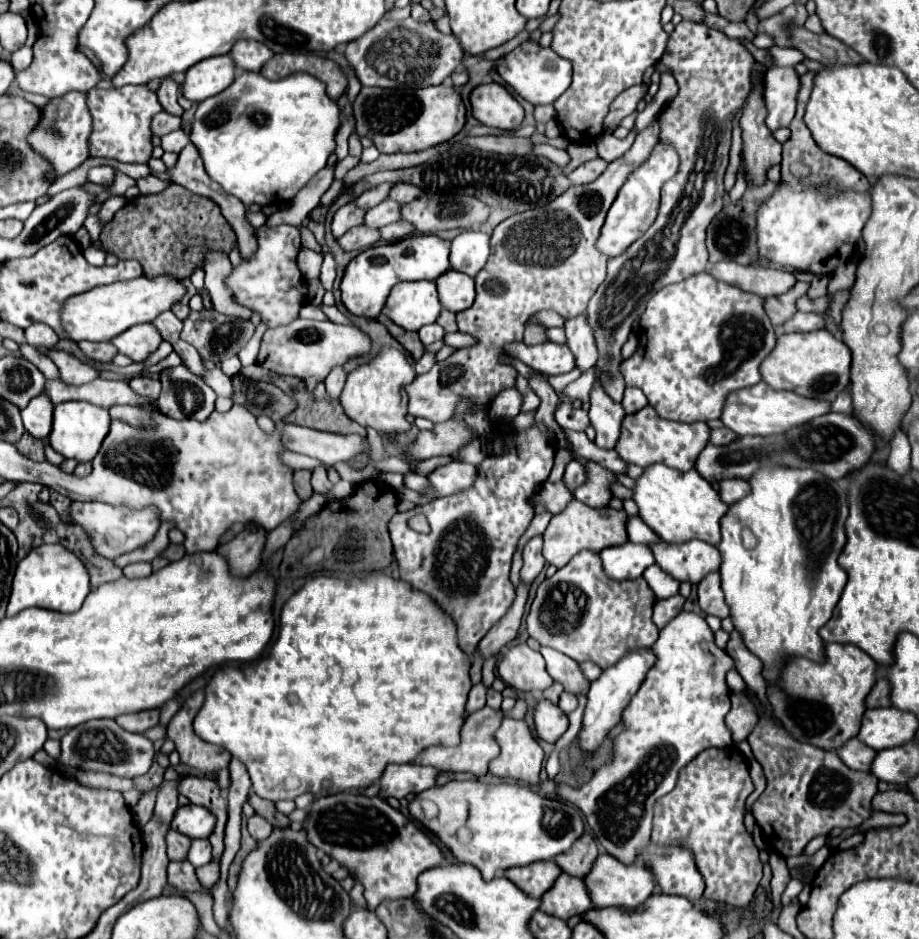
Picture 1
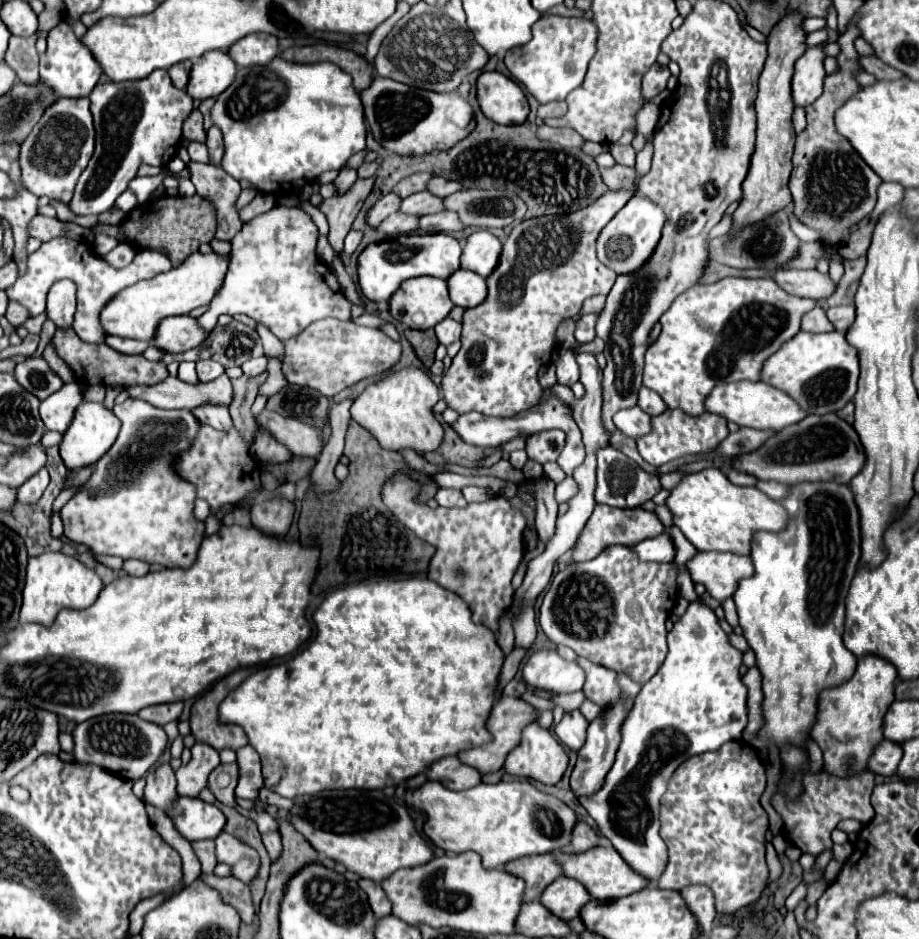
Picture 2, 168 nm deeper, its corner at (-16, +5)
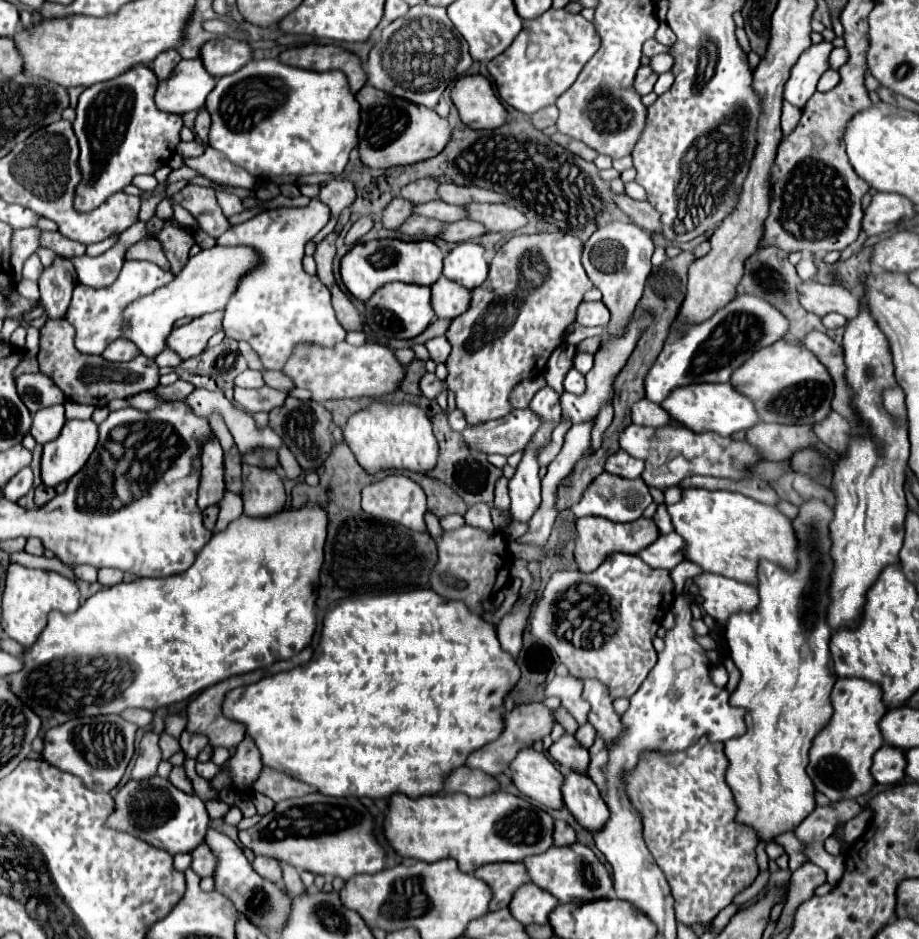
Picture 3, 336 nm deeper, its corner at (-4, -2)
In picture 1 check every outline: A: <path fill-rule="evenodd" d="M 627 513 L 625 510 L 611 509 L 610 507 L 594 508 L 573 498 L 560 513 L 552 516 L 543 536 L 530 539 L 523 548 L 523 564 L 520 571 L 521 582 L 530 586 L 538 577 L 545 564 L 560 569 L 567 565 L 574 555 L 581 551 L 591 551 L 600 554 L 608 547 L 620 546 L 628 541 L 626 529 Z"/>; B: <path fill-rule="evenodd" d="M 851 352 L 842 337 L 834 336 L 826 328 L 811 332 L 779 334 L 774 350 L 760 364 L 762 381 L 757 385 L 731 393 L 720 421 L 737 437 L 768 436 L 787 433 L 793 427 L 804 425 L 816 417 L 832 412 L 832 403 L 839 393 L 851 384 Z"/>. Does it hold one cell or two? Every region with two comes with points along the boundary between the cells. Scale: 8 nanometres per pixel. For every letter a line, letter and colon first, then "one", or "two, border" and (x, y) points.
A: two, border (543, 536), (541, 554), (545, 563)
B: two, border (762, 381), (767, 382), (773, 388), (792, 390), (802, 396), (820, 398), (832, 402)

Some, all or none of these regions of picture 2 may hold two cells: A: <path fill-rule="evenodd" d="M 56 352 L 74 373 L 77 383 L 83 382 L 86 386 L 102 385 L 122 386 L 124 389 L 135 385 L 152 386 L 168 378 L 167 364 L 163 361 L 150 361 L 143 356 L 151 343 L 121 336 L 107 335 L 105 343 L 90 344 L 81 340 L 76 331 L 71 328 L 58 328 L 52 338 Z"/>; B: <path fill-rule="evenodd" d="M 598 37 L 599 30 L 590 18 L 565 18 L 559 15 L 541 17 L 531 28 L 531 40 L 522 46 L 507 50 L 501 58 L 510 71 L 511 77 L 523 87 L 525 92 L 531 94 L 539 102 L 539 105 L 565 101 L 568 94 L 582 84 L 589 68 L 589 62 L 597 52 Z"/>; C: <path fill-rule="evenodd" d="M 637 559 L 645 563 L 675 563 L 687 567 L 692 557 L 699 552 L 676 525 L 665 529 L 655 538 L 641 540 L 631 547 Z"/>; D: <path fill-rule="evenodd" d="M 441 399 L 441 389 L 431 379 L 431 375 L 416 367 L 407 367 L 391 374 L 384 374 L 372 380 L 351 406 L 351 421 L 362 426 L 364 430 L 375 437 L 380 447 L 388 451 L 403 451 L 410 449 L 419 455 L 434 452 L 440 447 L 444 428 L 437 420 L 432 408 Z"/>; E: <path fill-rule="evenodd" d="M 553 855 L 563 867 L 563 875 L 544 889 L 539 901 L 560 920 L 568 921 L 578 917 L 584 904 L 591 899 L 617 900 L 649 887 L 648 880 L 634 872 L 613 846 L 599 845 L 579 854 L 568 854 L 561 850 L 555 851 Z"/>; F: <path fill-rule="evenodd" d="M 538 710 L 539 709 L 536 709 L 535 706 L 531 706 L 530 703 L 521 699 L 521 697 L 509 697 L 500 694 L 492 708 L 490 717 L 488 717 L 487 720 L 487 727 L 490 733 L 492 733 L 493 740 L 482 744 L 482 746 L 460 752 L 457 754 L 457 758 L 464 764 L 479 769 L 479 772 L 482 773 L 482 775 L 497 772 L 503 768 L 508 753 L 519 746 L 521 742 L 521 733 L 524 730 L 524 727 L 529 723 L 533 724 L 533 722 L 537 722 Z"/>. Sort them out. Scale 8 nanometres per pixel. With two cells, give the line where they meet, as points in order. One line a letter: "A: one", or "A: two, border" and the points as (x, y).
A: two, border (104, 343), (120, 352), (142, 354)
B: one
C: two, border (665, 532), (675, 549), (673, 562)
D: one
E: two, border (562, 875), (577, 879), (591, 898)
F: one

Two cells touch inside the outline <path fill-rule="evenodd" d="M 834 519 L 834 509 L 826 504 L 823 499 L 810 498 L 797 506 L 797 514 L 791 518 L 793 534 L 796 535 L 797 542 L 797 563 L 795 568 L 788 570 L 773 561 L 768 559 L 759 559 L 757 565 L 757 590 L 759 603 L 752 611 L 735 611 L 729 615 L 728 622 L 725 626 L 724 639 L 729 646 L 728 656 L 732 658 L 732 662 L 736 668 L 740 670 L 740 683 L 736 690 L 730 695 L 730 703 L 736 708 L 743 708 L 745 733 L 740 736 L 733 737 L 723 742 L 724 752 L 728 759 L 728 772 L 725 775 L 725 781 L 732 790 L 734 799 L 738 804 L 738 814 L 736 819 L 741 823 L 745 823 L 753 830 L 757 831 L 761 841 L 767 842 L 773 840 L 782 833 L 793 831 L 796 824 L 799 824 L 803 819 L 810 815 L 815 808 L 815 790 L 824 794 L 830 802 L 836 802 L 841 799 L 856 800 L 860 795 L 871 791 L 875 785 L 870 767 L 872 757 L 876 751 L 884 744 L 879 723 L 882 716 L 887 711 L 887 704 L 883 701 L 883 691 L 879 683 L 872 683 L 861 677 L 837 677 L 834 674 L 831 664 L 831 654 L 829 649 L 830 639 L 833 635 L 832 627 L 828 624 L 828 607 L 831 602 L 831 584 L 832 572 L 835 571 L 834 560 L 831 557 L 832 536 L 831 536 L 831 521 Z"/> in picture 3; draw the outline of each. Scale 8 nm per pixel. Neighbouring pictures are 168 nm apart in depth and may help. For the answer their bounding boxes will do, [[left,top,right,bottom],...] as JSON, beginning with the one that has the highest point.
[[723,498,837,842],[808,677,887,802]]

